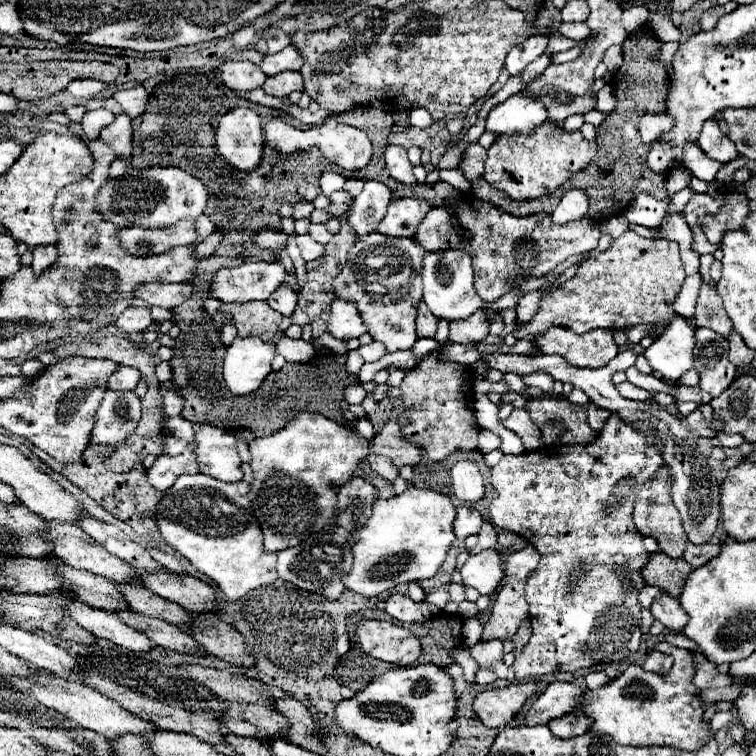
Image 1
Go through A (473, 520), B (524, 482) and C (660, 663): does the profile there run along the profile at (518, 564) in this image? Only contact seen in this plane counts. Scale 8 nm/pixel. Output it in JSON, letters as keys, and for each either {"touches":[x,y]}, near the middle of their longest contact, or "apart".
{"A":"apart","B":{"touches":[529,576]},"C":"apart"}

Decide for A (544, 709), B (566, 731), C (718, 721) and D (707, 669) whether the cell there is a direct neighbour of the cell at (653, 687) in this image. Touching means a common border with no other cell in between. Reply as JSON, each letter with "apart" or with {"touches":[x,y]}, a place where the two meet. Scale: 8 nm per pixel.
{"A":{"touches":[577,702]},"B":{"touches":[586,716]},"C":{"touches":[711,728]},"D":{"touches":[694,672]}}

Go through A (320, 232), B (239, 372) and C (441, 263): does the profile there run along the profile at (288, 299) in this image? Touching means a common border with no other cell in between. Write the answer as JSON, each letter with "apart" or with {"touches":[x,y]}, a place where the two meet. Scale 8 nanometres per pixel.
{"A":"apart","B":"apart","C":"apart"}

